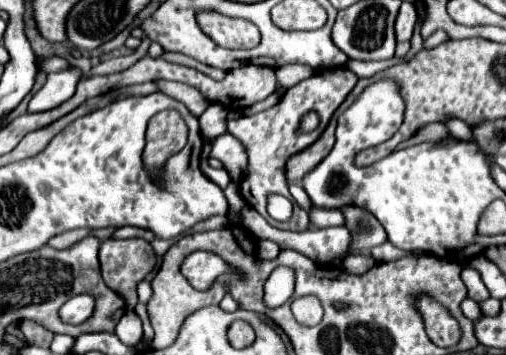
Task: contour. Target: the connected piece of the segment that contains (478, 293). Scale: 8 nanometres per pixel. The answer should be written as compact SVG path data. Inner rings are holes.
M464 268L461 278L467 288L468 297L476 302L481 302L489 298L489 290L481 280L481 274L475 268Z

